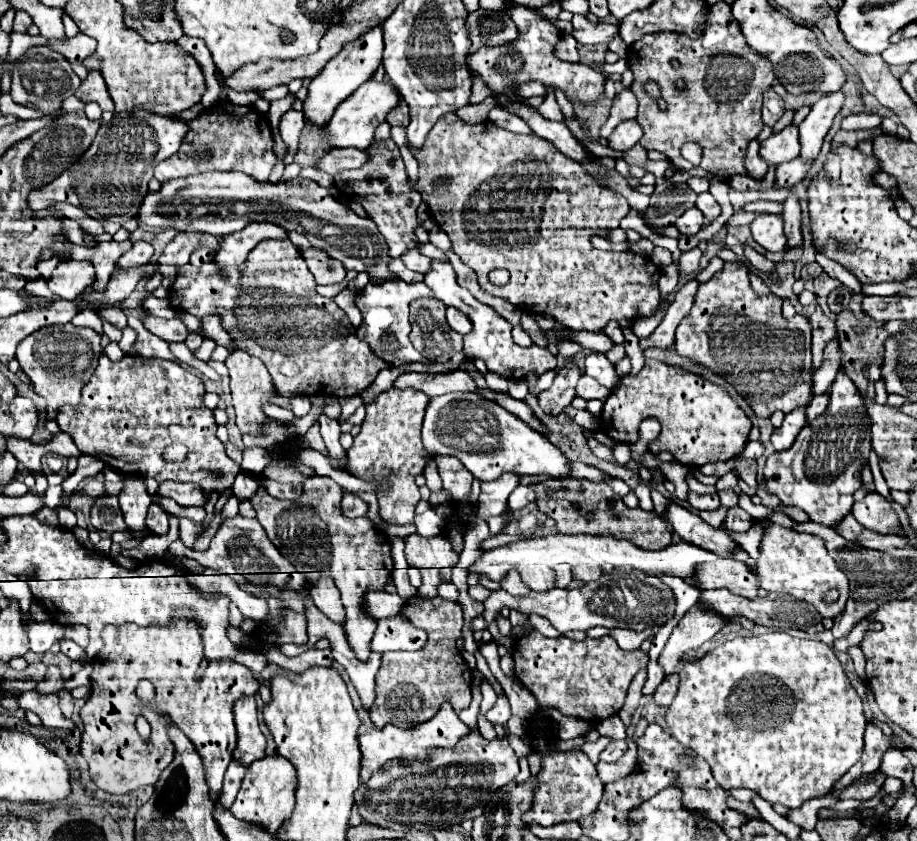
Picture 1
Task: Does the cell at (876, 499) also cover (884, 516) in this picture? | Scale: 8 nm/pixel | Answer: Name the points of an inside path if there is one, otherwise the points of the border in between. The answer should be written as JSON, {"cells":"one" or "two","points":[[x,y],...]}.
{"cells":"one","points":[[877,508]]}

